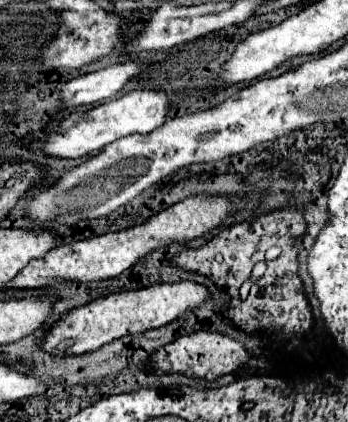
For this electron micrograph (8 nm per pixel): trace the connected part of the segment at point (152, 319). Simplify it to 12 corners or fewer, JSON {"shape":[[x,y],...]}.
{"shape":[[193,281],[121,291],[69,311],[53,355],[163,327],[211,299]]}

